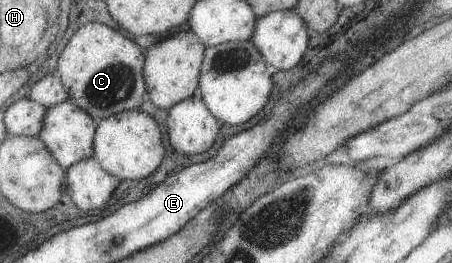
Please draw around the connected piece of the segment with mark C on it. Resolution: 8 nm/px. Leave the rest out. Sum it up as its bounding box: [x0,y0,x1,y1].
[58,22,148,123]

